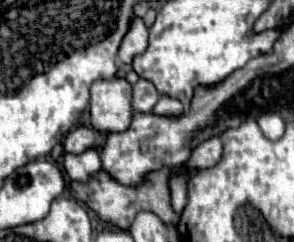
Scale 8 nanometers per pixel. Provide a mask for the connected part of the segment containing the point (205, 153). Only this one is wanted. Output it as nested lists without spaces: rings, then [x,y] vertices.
[[[213,137],[209,141],[203,141],[191,155],[191,159],[187,161],[187,167],[195,167],[195,169],[209,169],[213,167],[223,153],[223,145],[219,137]]]

